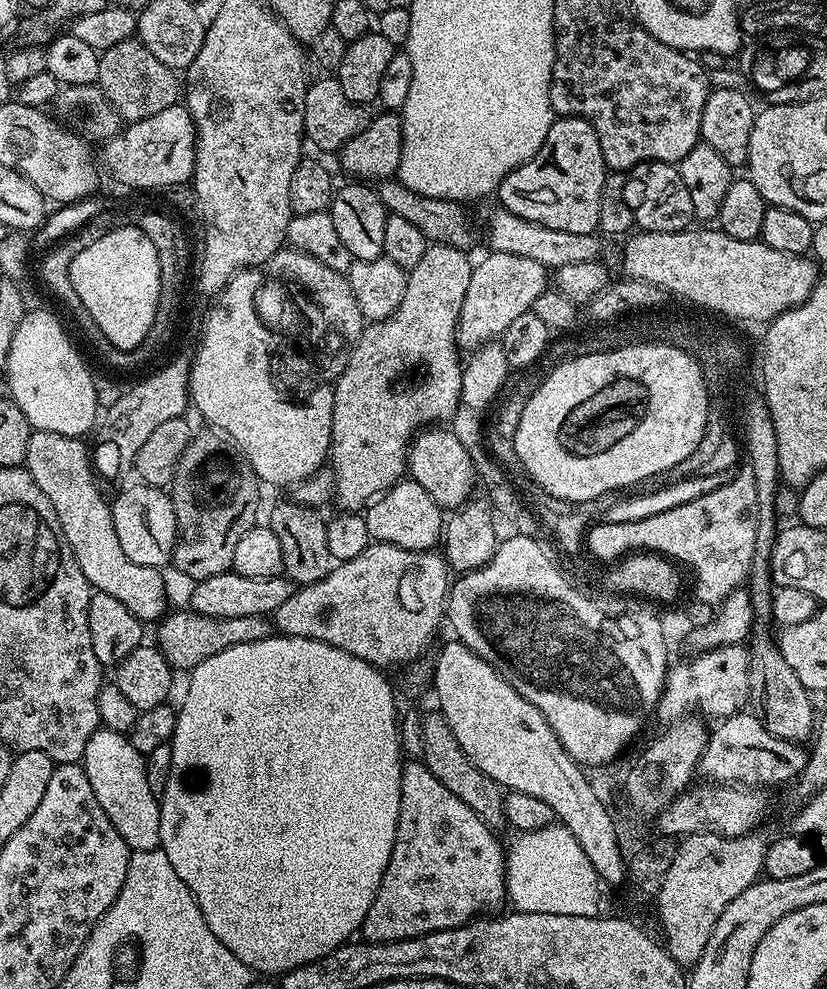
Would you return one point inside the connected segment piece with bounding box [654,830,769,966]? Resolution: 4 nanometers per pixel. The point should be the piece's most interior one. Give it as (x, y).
(708, 871)

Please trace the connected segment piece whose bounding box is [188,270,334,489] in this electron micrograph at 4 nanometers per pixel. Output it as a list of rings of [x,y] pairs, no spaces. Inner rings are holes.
[[[256,270],[239,272],[223,292],[215,297],[216,305],[209,310],[208,317],[204,320],[204,329],[200,332],[196,357],[191,357],[190,360],[188,394],[191,407],[200,411],[201,418],[208,423],[205,425],[215,426],[236,445],[240,455],[252,467],[257,481],[265,485],[277,484],[278,487],[287,489],[300,484],[325,467],[332,446],[334,398],[331,391],[325,390],[321,396],[309,395],[305,404],[304,401],[280,404],[280,400],[276,400],[276,392],[272,392],[272,384],[268,384],[268,372],[264,372],[264,368],[268,368],[268,356],[264,356],[264,352],[268,352],[268,328],[260,328],[260,324],[256,324],[258,317],[252,313],[252,288],[256,288],[256,279],[260,276],[261,273]]]

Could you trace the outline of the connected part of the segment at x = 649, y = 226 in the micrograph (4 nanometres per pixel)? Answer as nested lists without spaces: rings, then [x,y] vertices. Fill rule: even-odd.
[[[647,160],[630,169],[624,181],[624,201],[634,214],[635,227],[642,232],[682,232],[696,220],[679,167],[661,160]]]

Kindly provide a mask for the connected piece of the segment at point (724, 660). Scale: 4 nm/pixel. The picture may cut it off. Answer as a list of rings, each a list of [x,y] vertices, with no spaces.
[[[722,644],[719,648],[697,651],[681,664],[673,663],[664,679],[664,692],[656,704],[655,715],[668,720],[664,722],[675,722],[695,712],[704,718],[723,718],[743,709],[748,700],[749,655],[744,644]]]

